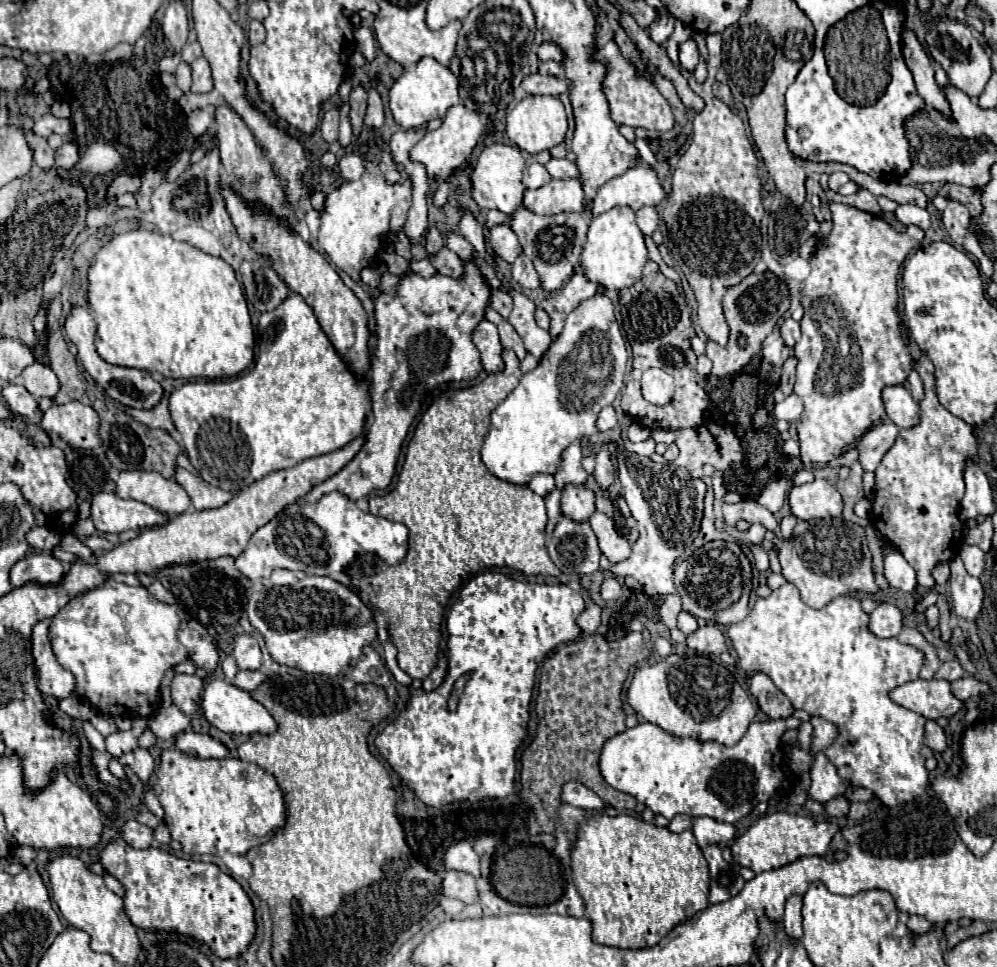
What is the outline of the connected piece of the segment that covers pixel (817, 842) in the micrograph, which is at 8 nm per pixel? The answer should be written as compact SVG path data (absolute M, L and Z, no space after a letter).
M772 811L772 813L764 815L762 819L758 819L752 827L748 827L748 831L744 835L736 837L730 851L732 851L732 857L736 863L752 869L754 873L772 871L772 869L780 869L788 863L794 863L798 857L804 857L804 855L824 855L832 835L838 829L840 829L840 825L832 823L828 819L816 821L812 817L798 815L798 813Z

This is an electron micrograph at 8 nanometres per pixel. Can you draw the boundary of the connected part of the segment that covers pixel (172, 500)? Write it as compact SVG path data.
M156 471L120 473L116 481L116 495L146 503L168 517L184 513L190 505L188 493L174 479L164 479Z

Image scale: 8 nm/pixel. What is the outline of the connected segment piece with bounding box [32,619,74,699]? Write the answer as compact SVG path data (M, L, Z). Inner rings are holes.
M46 619L36 623L32 629L32 657L36 667L36 685L44 695L64 699L72 695L74 677L56 661L48 641L48 625L50 621Z

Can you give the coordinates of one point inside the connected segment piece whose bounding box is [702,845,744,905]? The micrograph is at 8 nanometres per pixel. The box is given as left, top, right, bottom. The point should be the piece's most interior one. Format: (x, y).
(725, 882)

